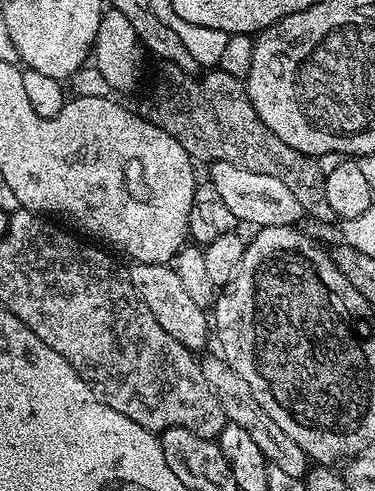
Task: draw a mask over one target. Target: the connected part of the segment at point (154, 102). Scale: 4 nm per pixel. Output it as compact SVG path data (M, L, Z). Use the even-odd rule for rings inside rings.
M161 63L156 72L156 88L148 92L148 97L138 105L141 116L145 116L150 122L159 124L170 138L174 138L186 150L186 154L193 161L208 160L207 162L230 162L234 166L242 166L250 172L271 176L288 186L288 189L298 198L304 216L313 216L320 224L337 223L338 218L326 199L325 176L318 167L315 157L302 154L292 146L282 142L282 138L274 134L272 130L258 117L253 104L248 97L248 89L245 81L232 74L221 70L214 72L201 71L199 74L184 72L173 64Z

